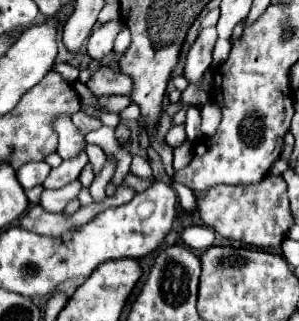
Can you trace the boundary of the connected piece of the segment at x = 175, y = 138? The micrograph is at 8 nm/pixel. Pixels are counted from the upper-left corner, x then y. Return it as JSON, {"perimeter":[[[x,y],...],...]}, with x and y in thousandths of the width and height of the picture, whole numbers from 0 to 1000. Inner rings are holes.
{"perimeter":[[[592,386],[592,393],[579,393],[572,405],[565,405],[565,417],[559,417],[559,449],[565,455],[592,455],[592,449],[605,449],[605,442],[619,442],[625,436],[625,424],[619,424],[619,393],[612,386]]]}

